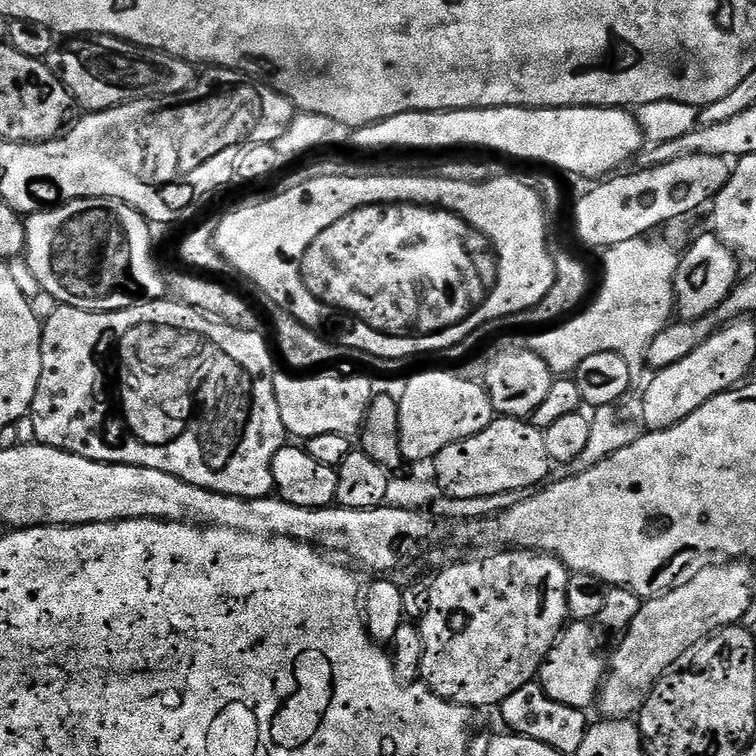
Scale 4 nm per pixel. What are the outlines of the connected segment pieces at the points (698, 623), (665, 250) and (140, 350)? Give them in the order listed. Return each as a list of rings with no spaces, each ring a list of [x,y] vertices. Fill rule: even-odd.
[[[736,558],[731,562],[720,562],[724,564],[712,564],[709,568],[704,568],[701,572],[696,572],[688,581],[677,583],[675,588],[670,591],[665,592],[662,596],[652,596],[651,598],[645,599],[641,603],[640,609],[638,610],[638,615],[634,617],[634,622],[632,625],[623,632],[619,637],[620,645],[616,648],[616,653],[610,656],[610,661],[606,666],[606,673],[604,675],[604,683],[600,685],[600,695],[598,697],[598,709],[600,708],[599,715],[601,717],[607,718],[609,720],[622,720],[625,718],[632,718],[639,713],[640,707],[644,705],[644,700],[648,697],[648,693],[651,692],[652,687],[660,681],[663,676],[667,676],[670,669],[676,664],[680,659],[687,657],[689,653],[693,651],[697,646],[704,643],[713,632],[719,632],[721,628],[731,628],[733,626],[739,625],[743,621],[746,610],[750,610],[750,606],[754,602],[754,596],[752,596],[752,568],[751,563],[745,562],[743,559]]]
[[[641,238],[618,242],[618,246],[607,249],[603,256],[604,281],[596,301],[585,312],[577,311],[555,325],[554,331],[560,340],[531,341],[532,352],[538,354],[557,377],[567,377],[575,373],[586,358],[607,352],[624,356],[633,370],[640,370],[648,359],[650,342],[654,342],[656,335],[673,319],[676,271],[680,265],[678,252],[668,244],[655,244],[652,238]]]
[[[175,298],[144,300],[141,304],[117,312],[91,312],[61,304],[54,314],[43,321],[40,330],[42,378],[38,378],[38,390],[34,394],[30,413],[34,420],[35,443],[78,454],[82,458],[90,458],[103,464],[129,464],[150,470],[162,470],[166,474],[174,474],[174,478],[182,478],[182,482],[190,482],[190,486],[202,486],[206,490],[237,496],[243,500],[271,497],[274,492],[274,454],[278,454],[278,450],[285,447],[286,433],[282,426],[282,413],[278,411],[278,398],[274,394],[278,364],[274,359],[269,337],[267,340],[264,335],[263,331],[251,332],[245,328],[236,328],[233,324],[222,324]]]

